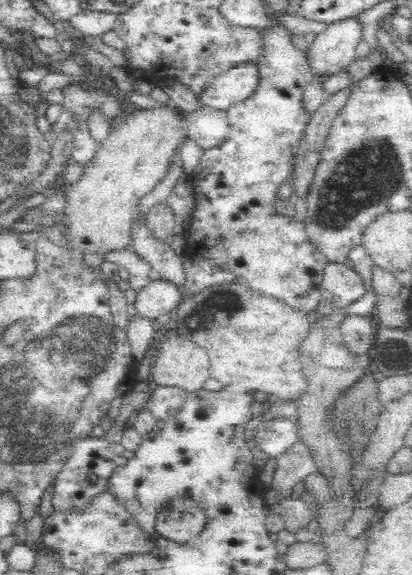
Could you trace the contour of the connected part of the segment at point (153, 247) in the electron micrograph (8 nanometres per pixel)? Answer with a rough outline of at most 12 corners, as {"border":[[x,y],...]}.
{"border":[[132,225],[136,255],[157,279],[182,292],[186,277],[170,244]]}

